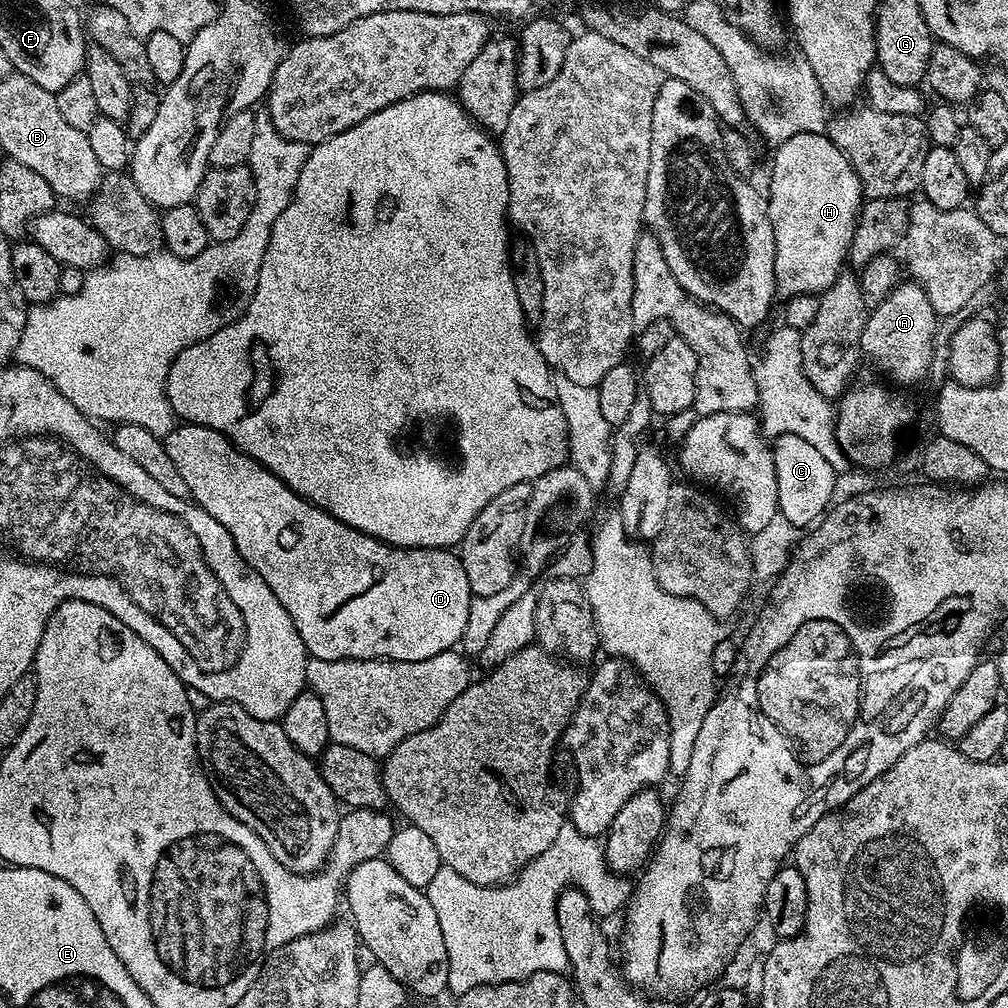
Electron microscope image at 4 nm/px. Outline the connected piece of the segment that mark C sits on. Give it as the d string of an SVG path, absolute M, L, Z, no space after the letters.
M782 434L771 441L774 470L778 474L779 515L786 517L791 524L803 526L819 521L829 511L836 492L837 472L818 451L795 434Z

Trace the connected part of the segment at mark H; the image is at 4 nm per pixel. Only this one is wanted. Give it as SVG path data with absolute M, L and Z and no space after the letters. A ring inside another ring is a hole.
M803 132L794 134L786 142L775 145L776 157L772 160L772 181L766 188L768 213L774 226L776 257L774 258L774 278L776 291L781 297L819 294L841 275L848 259L848 247L854 238L856 217L862 207L862 193L858 174L850 166L846 154L826 134Z

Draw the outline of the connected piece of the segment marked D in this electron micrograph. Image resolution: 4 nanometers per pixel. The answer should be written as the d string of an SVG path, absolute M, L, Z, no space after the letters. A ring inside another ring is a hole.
M184 422L170 435L163 437L163 441L170 462L174 462L178 474L182 474L182 478L186 481L189 497L199 504L202 510L206 510L206 514L210 514L215 520L222 522L222 526L226 526L226 530L234 538L234 546L238 546L238 554L242 554L242 558L246 558L248 565L264 579L266 586L274 590L274 598L278 598L278 602L286 606L286 614L290 614L309 657L318 660L418 662L422 658L434 658L434 654L453 651L461 643L473 594L470 590L470 582L466 578L466 570L462 570L462 562L455 551L447 548L397 548L394 544L377 540L375 536L368 536L365 532L354 530L354 526L346 526L346 522L334 518L326 510L302 499L297 492L290 490L290 486L286 486L286 482L282 482L270 470L266 470L266 466L262 466L254 458L235 448L228 437L213 428Z

